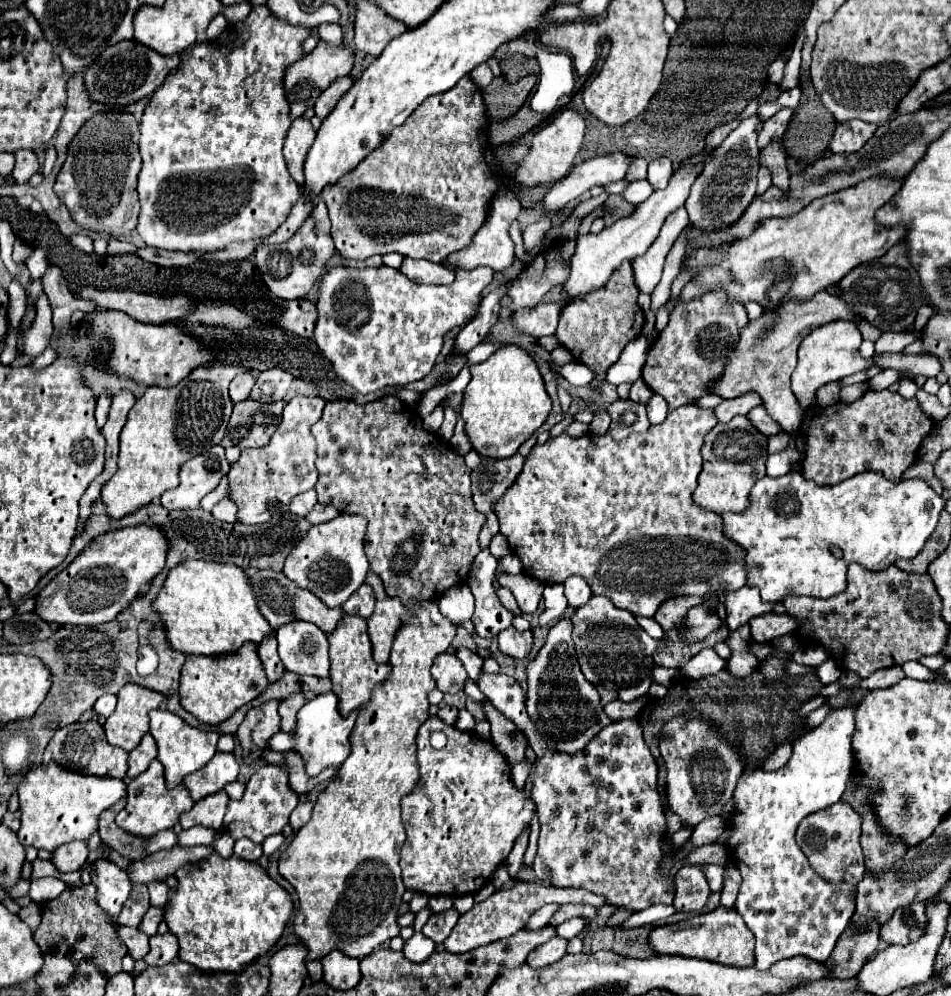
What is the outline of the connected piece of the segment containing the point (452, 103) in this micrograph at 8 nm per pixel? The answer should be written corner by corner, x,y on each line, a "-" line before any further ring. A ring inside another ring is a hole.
463,77
453,89
423,101
403,125
393,129
379,149
369,153
365,161
353,169
353,173
347,173
321,193
331,215
331,235
337,251
345,259
367,259
371,255
395,251
403,257
443,263
449,253
467,247
485,223
487,203
497,191
507,187
501,183
499,167
489,151
487,127
489,121
481,91
469,77

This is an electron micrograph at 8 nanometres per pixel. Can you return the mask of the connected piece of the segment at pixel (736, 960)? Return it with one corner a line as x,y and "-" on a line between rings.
723,905
711,913
703,913
675,925
659,925
649,933
649,941
653,951
661,955
709,959
731,967
753,967
753,933
745,927
743,917
735,909
727,909

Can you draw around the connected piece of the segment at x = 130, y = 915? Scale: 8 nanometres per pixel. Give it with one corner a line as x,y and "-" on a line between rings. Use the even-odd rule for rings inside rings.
133,885
129,899
123,905
123,911
119,915
119,923
121,925
129,925
129,927
137,927
141,917
147,913
149,909
149,891
145,885

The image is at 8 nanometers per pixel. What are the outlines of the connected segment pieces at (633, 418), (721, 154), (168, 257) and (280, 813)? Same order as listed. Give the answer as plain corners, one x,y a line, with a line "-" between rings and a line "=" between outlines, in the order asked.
615,401
613,405
609,405
607,413
611,415
607,433
617,441
623,441
631,433
643,433
651,425
645,413
645,405
635,401
=
751,115
739,123
737,129
733,129
721,147
717,149
715,161
707,163
703,173
697,177
697,181
691,187
691,195
685,203
689,211
689,221
701,229
703,233
711,233
713,229
719,229
725,223
737,221
745,207
755,197
755,185
757,185
757,131
755,127
761,123
759,115
=
141,247
135,251
135,255
159,267
187,267
199,257
197,253
179,253
179,251
165,251
165,249
153,249
153,247
=
265,763
247,783
241,799
231,799
227,805
227,813
223,819
223,831
227,831
235,841
241,837
251,839
253,843
263,843
265,837
283,833
289,825
289,815
299,803
299,793
295,793
289,785
289,769
285,765

